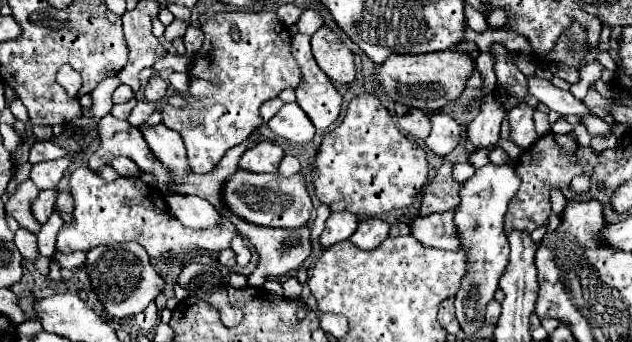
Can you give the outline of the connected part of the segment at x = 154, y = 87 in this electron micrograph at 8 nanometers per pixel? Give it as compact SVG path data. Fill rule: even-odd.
M154 73L154 75L150 77L150 81L148 81L146 89L144 89L146 99L148 99L148 101L154 101L154 103L158 103L158 101L162 101L162 99L166 97L166 93L168 93L168 85L164 83L164 79L162 79L158 73Z

